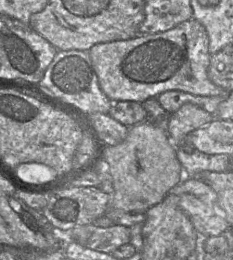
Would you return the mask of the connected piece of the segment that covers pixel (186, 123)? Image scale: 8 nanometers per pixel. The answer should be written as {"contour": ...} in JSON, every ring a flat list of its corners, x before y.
{"contour":[[185,103,176,112,170,114,165,129,177,147,180,143,184,143,189,133,208,125,214,118,215,115,209,114,202,108]]}

